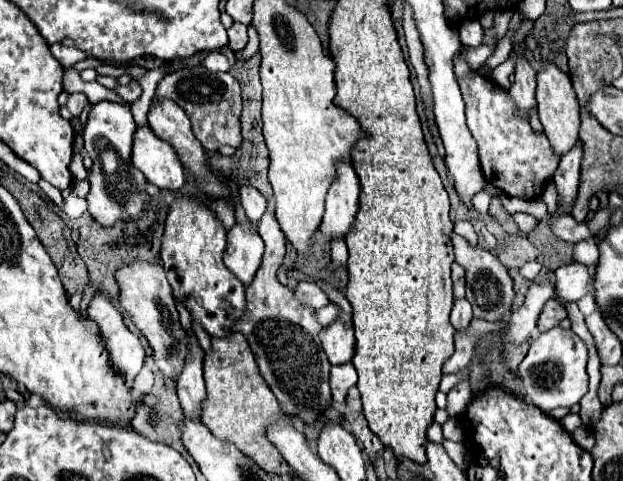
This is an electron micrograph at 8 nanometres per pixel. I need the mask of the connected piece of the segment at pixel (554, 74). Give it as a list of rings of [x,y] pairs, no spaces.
[[[543,64],[537,72],[537,102],[539,102],[539,120],[543,124],[545,136],[549,138],[555,154],[565,156],[579,140],[579,102],[571,84],[569,74],[559,70],[555,64]]]

